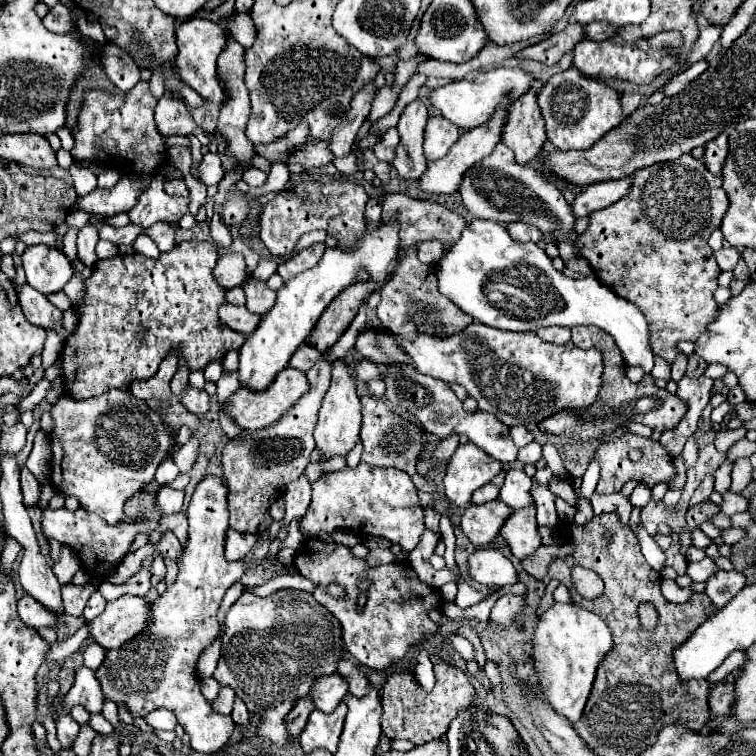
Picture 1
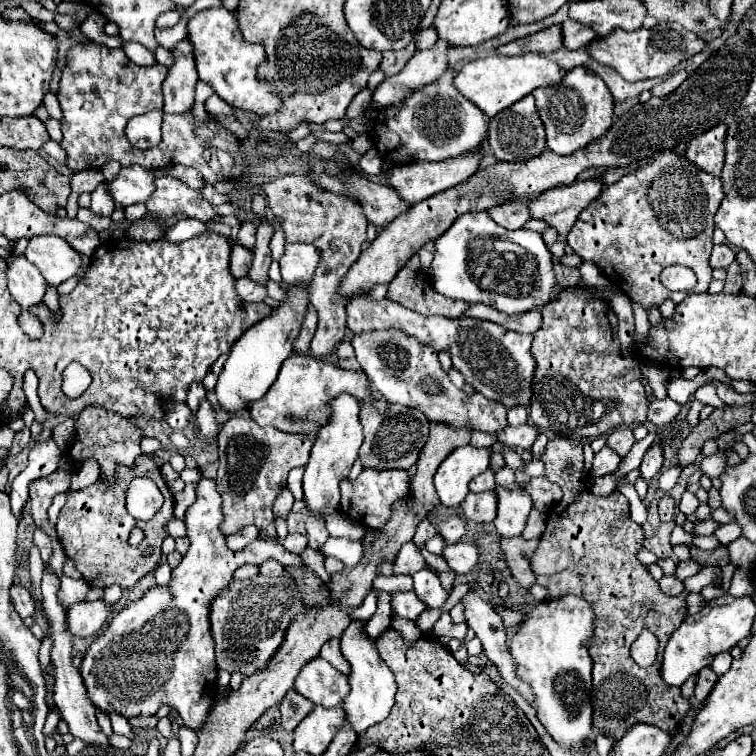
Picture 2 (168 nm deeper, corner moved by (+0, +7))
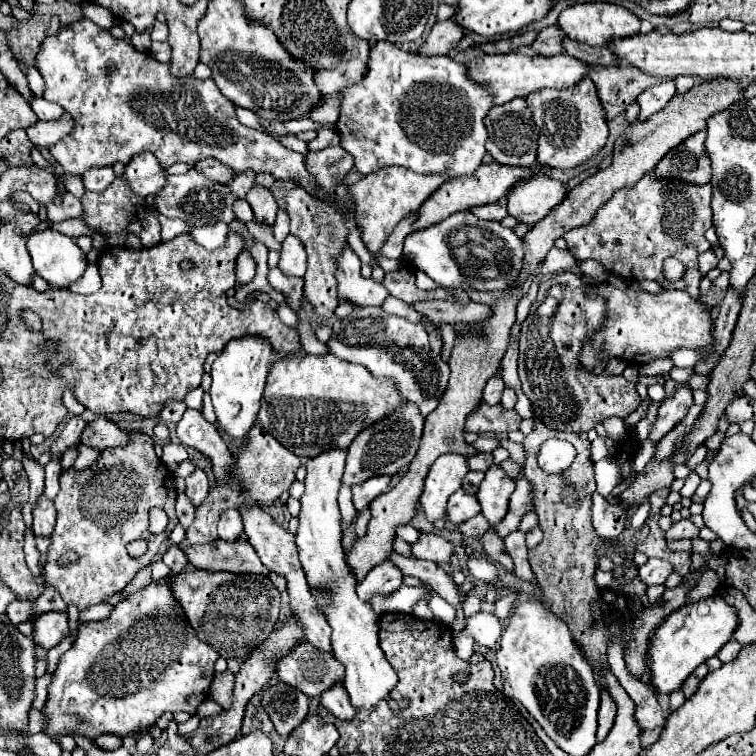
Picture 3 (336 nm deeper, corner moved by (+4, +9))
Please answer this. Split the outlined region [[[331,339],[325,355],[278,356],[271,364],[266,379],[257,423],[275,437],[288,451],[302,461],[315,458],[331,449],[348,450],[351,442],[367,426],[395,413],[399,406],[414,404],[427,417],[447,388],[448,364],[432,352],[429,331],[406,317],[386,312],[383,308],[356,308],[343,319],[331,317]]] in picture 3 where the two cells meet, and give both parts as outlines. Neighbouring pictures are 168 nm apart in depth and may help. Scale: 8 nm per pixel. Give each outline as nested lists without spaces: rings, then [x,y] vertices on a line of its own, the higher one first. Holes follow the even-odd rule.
[[[356,308],[343,319],[331,317],[330,327],[331,339],[326,344],[334,357],[364,365],[375,377],[392,378],[400,394],[425,417],[439,405],[447,388],[448,364],[440,354],[432,352],[429,331],[422,323],[412,323],[383,308]]]
[[[329,352],[325,355],[314,356],[300,353],[278,356],[271,364],[257,423],[288,451],[301,457],[302,461],[306,461],[331,449],[348,450],[360,431],[375,424],[376,421],[381,421],[389,414],[395,413],[399,406],[405,404],[410,404],[410,401],[400,394],[392,378],[375,377],[364,365],[352,364],[334,357]]]

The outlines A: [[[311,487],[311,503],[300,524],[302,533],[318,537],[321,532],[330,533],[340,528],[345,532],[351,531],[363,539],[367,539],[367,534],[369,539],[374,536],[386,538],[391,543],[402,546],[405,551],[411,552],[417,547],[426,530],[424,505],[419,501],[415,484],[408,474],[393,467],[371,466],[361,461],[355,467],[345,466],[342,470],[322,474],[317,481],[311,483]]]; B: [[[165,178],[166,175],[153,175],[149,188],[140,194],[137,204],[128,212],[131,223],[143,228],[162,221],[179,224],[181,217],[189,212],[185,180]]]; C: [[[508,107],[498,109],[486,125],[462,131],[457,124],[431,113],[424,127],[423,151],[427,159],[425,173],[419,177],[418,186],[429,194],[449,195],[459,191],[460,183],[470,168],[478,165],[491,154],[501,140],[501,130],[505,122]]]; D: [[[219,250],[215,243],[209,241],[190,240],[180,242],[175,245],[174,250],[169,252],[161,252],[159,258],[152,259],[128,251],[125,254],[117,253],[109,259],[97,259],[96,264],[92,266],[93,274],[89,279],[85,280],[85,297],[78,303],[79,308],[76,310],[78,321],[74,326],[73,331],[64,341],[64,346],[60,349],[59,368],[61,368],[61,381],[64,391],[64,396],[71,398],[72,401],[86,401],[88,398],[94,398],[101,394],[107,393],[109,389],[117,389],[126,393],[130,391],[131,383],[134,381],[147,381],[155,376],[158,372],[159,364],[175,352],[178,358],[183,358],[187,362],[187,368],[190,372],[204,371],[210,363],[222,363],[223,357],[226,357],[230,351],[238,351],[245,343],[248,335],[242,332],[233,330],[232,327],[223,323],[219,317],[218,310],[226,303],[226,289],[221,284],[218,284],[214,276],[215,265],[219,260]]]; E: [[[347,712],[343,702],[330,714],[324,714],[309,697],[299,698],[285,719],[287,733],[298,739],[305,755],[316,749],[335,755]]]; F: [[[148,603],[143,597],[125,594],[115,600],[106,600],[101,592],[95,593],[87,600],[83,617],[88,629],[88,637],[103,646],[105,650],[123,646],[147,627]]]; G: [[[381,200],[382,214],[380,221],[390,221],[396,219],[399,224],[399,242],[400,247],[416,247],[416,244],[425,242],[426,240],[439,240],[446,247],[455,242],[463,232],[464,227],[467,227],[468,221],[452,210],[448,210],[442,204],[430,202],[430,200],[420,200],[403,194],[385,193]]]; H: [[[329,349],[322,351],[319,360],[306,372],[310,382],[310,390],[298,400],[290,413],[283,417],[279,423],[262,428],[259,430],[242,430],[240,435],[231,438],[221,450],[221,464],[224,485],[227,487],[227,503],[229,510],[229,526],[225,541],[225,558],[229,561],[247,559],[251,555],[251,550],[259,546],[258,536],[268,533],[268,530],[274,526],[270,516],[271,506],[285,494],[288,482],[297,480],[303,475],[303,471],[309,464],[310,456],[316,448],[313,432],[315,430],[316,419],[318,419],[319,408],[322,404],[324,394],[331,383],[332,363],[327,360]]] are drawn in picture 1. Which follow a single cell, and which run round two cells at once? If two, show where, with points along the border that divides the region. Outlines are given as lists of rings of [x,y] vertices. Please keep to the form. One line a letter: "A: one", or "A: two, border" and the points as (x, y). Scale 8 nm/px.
A: one
B: two, border (166, 180), (163, 184), (163, 189), (167, 193), (187, 197)
C: two, border (462, 131), (445, 156), (427, 163)
D: one
E: two, border (316, 709), (308, 716), (298, 738)
F: two, border (108, 601), (100, 613), (85, 622)
G: one
H: two, border (230, 529), (254, 533), (257, 536)

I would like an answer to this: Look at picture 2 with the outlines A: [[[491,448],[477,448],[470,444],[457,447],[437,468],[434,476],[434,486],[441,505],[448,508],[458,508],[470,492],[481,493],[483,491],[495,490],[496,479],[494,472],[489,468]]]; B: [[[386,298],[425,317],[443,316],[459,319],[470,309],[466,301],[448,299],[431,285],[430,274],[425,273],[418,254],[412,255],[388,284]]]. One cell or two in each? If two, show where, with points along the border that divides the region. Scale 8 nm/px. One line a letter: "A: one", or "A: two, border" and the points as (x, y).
A: two, border (490, 468), (478, 474), (468, 484), (470, 491)
B: one

